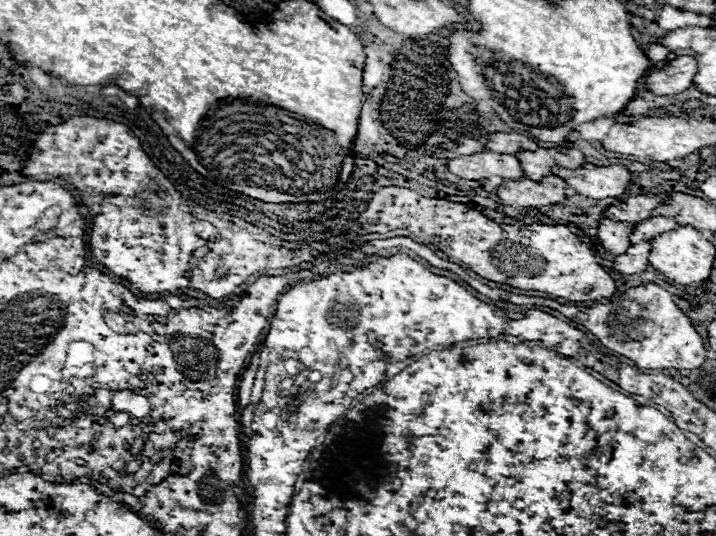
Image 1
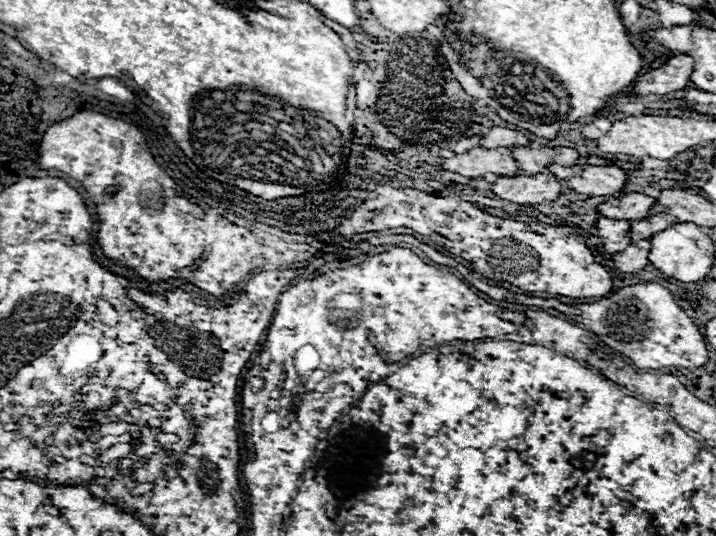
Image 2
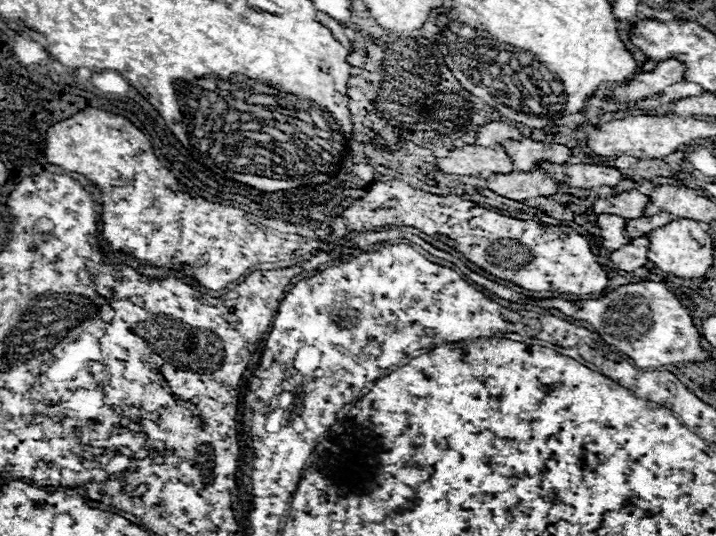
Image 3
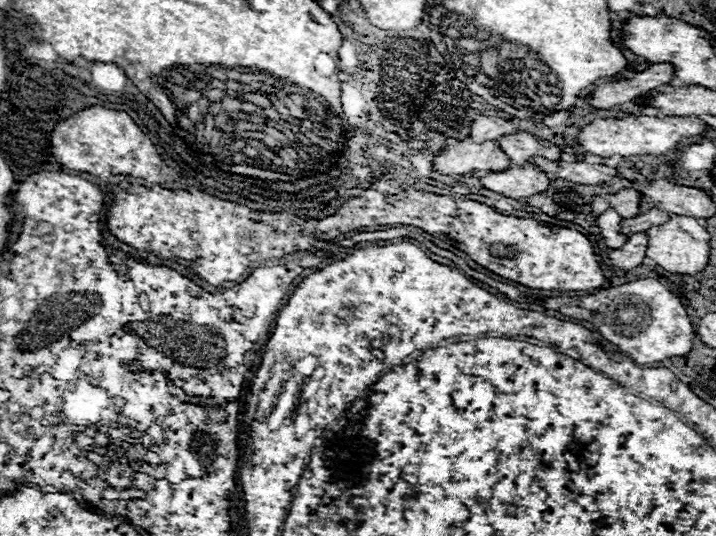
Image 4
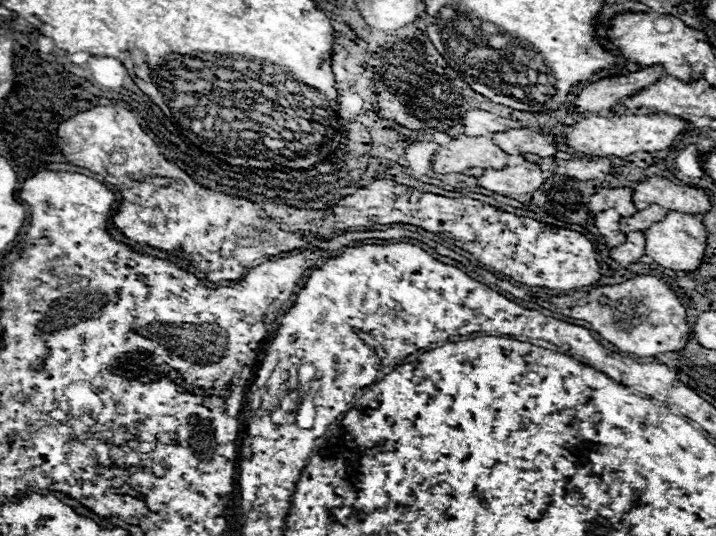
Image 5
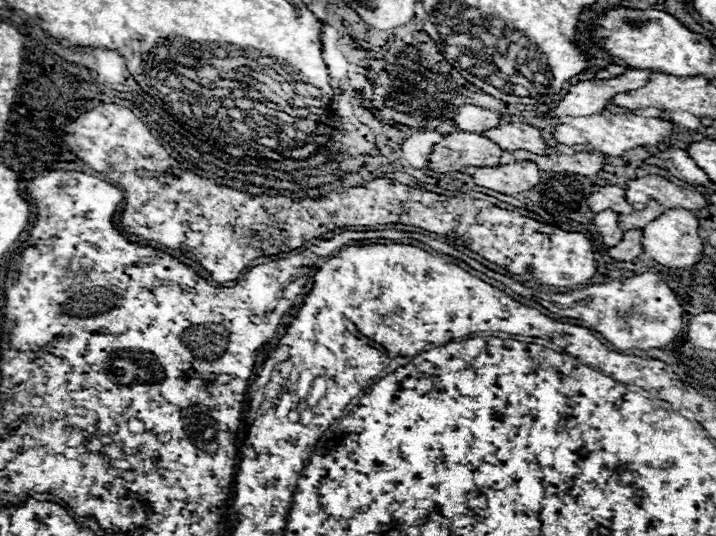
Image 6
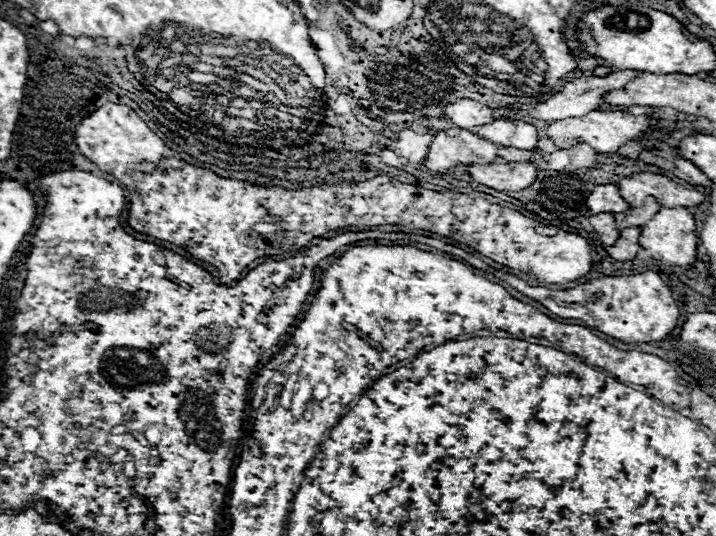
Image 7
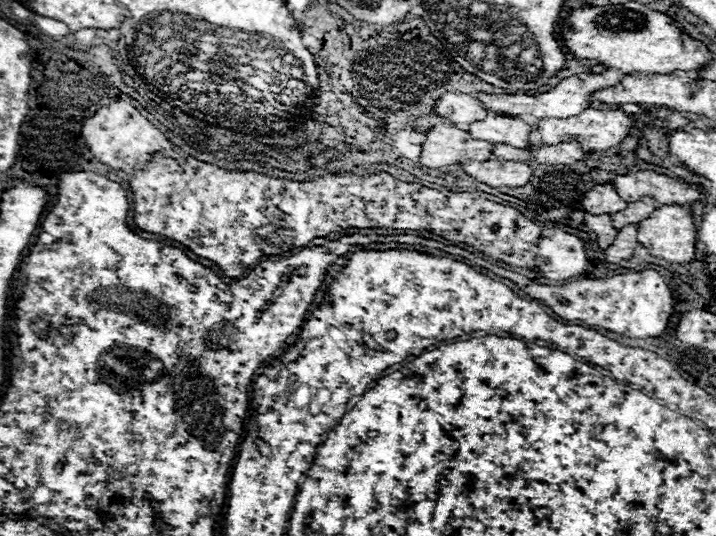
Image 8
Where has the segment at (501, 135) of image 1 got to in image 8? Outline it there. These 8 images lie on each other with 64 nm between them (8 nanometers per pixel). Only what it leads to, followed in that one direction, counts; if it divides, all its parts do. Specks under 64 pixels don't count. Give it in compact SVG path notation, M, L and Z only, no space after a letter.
M446 94L438 100L436 110L442 118L448 118L456 126L468 126L470 122L478 122L486 118L490 112L468 94Z

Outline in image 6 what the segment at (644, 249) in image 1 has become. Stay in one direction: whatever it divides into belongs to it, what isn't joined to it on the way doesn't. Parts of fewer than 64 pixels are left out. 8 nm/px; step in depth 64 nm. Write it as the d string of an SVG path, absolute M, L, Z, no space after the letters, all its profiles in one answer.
M628 230L618 246L612 246L608 254L618 262L630 262L642 254L642 230Z

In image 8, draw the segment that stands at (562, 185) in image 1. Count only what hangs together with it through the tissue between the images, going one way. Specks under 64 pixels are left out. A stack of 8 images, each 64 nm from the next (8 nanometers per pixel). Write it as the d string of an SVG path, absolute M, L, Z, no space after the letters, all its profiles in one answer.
M502 160L462 162L462 170L470 174L474 180L488 184L492 188L500 188L500 186L520 188L526 186L534 176L532 168L524 162L502 162Z

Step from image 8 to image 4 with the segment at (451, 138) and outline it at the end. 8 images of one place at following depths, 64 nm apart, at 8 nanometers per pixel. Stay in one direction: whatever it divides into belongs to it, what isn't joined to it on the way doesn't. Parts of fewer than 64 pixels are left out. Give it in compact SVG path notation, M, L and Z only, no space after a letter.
M470 138L448 146L434 158L434 170L440 174L470 174L476 170L502 172L512 166L510 158L500 150L496 142L476 144Z

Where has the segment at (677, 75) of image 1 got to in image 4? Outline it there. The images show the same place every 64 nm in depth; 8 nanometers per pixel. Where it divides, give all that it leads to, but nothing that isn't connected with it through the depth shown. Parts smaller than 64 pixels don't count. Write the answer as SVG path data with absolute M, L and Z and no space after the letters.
M652 64L644 72L634 72L632 78L620 78L596 88L590 98L594 108L614 108L624 102L636 102L648 92L672 82L676 70L672 64Z

